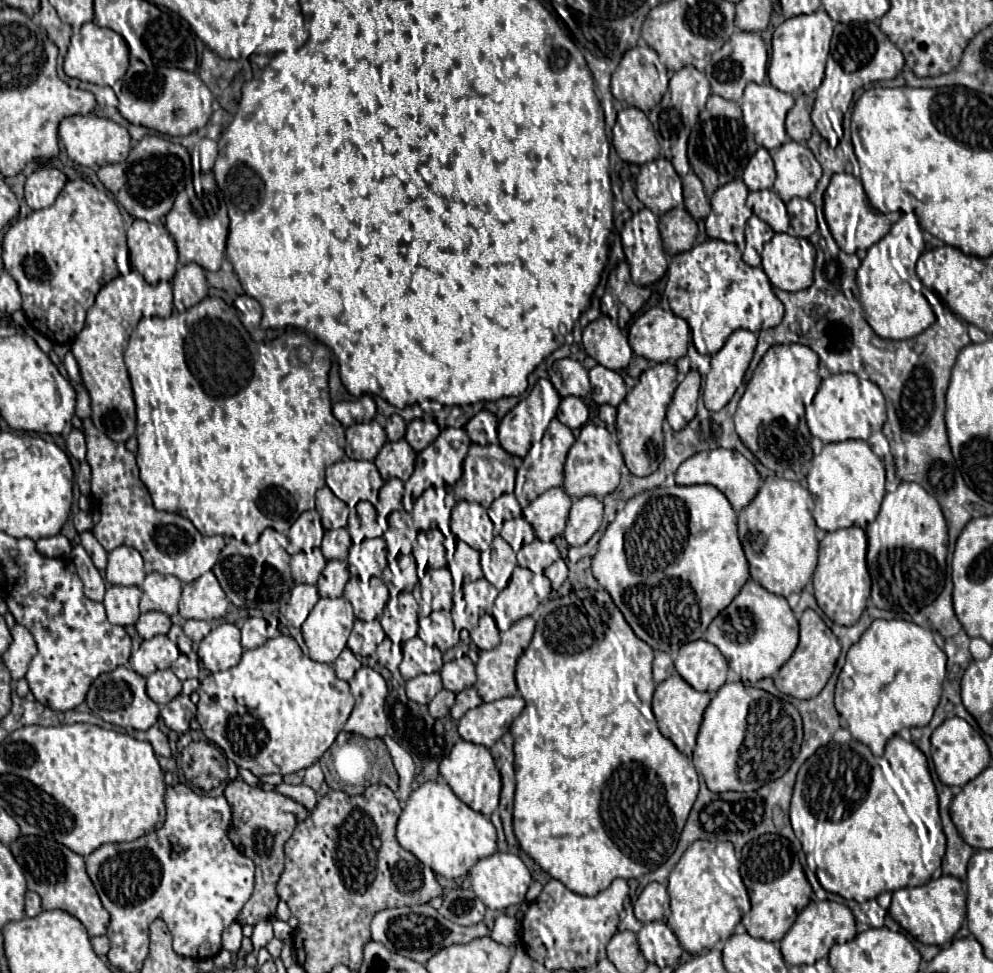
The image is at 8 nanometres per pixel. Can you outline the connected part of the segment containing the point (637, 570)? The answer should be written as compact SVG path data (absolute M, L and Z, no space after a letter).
M701 484L701 486L671 486L671 488L663 488L663 490L661 488L653 488L649 492L643 492L643 494L633 496L625 504L625 508L617 512L615 520L607 526L605 536L599 540L597 554L593 556L593 562L591 562L591 572L593 572L595 580L609 592L609 596L615 602L615 606L621 610L621 614L625 616L627 624L633 628L633 632L637 634L637 638L641 638L643 642L647 642L655 652L661 650L661 652L667 652L673 658L677 656L677 650L683 644L703 638L703 634L705 634L707 626L711 624L711 620L721 610L725 610L731 604L731 600L739 594L739 590L749 580L749 564L747 564L747 558L743 554L739 536L737 536L737 514L731 508L731 504L725 498L725 494L719 492L715 486L709 486L709 484Z

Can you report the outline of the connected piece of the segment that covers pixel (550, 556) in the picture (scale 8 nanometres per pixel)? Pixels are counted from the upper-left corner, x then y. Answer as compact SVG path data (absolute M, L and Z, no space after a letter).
M537 538L517 552L517 564L529 568L533 574L543 574L543 570L557 560L559 560L557 546L553 542L541 542Z

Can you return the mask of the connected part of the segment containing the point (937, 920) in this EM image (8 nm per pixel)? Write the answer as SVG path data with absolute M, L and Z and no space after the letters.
M941 876L917 888L895 890L889 914L905 932L909 932L919 942L943 946L957 934L957 930L965 920L965 912L967 912L965 900L967 900L967 892L963 888L963 882L955 876Z

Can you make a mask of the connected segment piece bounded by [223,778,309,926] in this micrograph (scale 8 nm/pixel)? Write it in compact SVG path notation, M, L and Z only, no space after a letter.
M235 778L233 782L227 784L223 796L227 798L229 806L233 808L233 824L229 830L229 838L235 842L235 846L241 848L241 852L249 858L255 860L255 890L251 898L245 902L243 910L237 916L239 924L251 924L255 926L261 920L269 920L275 916L275 908L279 902L279 896L275 892L277 880L283 872L283 844L289 840L293 834L295 826L299 820L305 820L309 814L305 806L299 802L275 792L275 790L263 790L263 788L253 788L243 782L243 778Z

